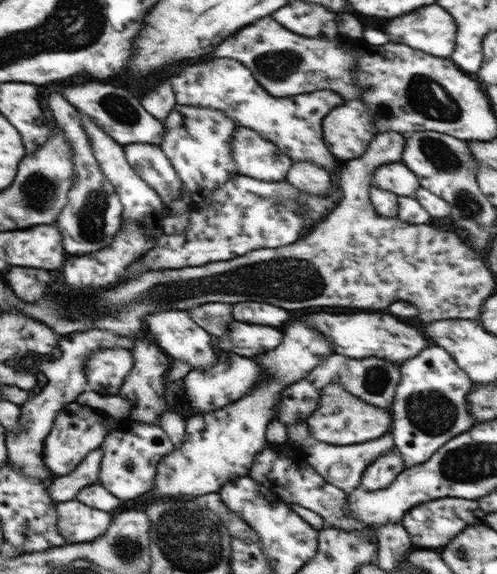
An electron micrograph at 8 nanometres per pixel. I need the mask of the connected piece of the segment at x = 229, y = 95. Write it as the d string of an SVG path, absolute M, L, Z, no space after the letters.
M221 58L203 64L179 66L171 76L170 84L175 93L177 104L207 107L223 110L241 127L251 128L275 143L279 149L294 161L305 160L321 166L331 176L341 172L346 161L333 156L323 140L321 122L335 106L341 106L343 99L332 91L321 90L288 97L275 97L267 93L257 79L237 60Z

